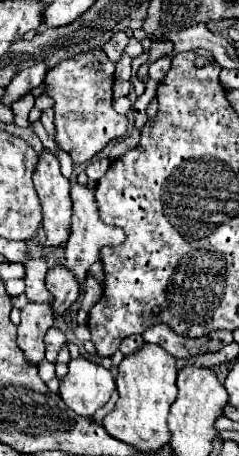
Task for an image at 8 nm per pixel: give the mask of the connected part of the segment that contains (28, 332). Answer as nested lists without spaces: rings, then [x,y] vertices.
[[[29,302],[21,310],[21,324],[17,330],[17,344],[25,352],[31,364],[39,364],[45,358],[43,336],[53,326],[53,306],[47,302]]]

